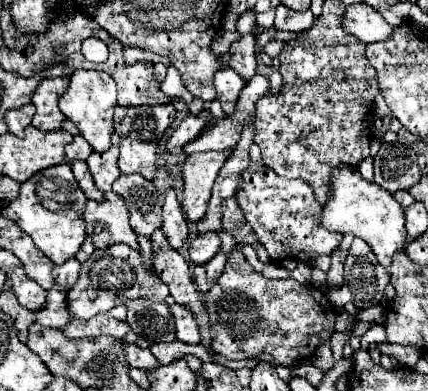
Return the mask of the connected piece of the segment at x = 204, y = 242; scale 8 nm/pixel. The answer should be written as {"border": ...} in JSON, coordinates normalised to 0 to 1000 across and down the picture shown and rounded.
{"border":[[[486,596],[486,601],[458,601],[444,616],[444,662],[458,678],[472,678],[486,647],[486,668],[514,642],[514,606],[509,596]]]}

